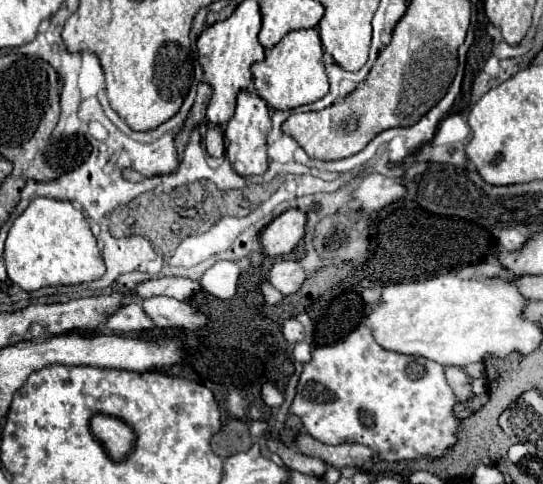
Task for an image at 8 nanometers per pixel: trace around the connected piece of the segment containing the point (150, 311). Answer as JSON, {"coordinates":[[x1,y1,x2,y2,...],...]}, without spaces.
{"coordinates":[[149,297,143,299,145,315,157,327,179,327,179,329,199,329,207,323,207,315,199,313,185,301,171,297]]}

